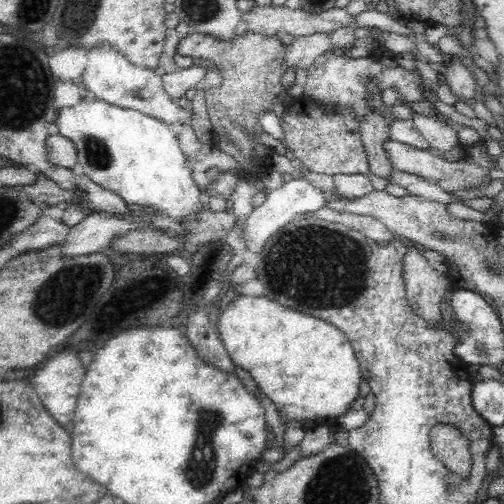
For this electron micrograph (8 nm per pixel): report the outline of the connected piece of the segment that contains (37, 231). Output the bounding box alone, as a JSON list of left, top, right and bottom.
[9,215,73,258]

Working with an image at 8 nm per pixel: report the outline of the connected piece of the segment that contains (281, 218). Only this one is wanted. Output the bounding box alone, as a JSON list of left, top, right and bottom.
[245,178,329,252]

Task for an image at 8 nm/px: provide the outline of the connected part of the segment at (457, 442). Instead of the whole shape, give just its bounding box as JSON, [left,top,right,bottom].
[430,424,471,479]

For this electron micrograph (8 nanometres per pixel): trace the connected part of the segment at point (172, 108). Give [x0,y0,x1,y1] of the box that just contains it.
[83,44,193,125]

